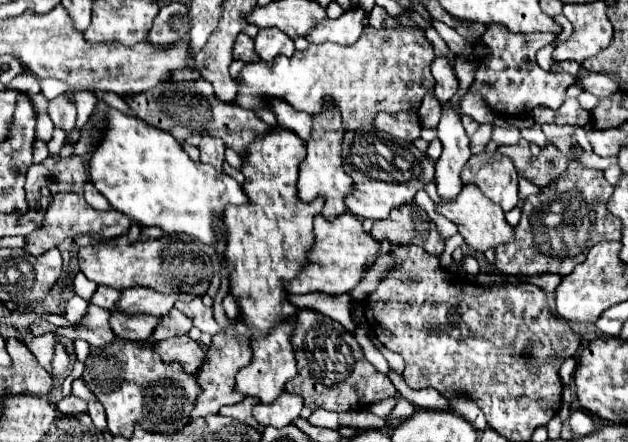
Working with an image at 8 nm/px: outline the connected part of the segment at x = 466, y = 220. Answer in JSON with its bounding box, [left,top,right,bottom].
[437,185,513,253]

